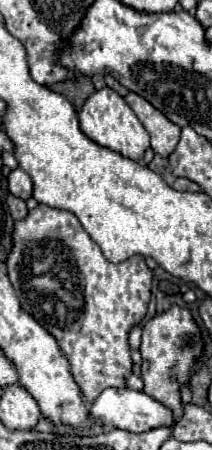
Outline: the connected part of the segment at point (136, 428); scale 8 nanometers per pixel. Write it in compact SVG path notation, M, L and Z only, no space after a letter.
M110 387L110 389L102 391L102 395L90 407L90 413L92 413L92 417L98 417L108 427L116 427L116 429L132 431L132 433L146 433L146 431L160 429L160 427L170 427L170 429L176 427L172 409L168 409L160 401L148 397L144 391L132 391L128 387L122 387L122 389Z

